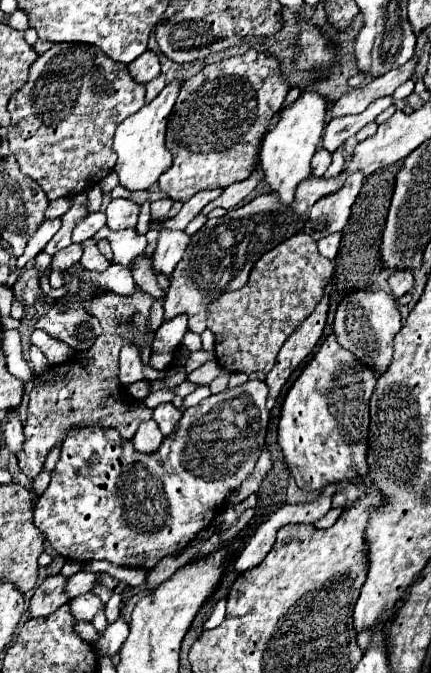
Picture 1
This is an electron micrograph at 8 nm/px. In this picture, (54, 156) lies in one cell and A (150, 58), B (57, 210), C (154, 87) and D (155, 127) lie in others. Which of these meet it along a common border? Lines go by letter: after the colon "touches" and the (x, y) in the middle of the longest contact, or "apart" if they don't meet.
A: touches (133, 77)
B: touches (60, 198)
C: touches (145, 93)
D: touches (115, 131)

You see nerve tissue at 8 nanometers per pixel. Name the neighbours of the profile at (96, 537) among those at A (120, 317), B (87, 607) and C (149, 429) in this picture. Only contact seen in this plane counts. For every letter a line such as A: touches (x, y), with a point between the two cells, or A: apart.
A: touches (96, 426)
B: apart
C: touches (145, 452)

